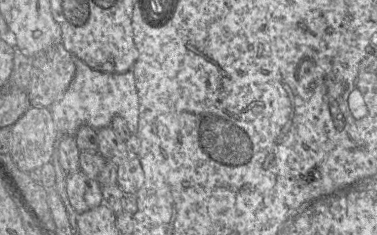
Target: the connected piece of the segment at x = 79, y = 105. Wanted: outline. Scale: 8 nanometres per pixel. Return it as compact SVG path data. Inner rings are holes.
M74 57L75 76L69 87L49 109L61 135L74 135L81 126L95 130L109 127L114 116L120 116L127 123L131 134L139 124L139 97L132 70L125 73L106 73L92 69L82 60Z

